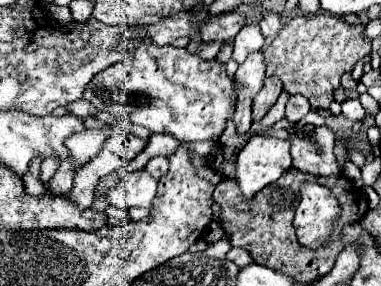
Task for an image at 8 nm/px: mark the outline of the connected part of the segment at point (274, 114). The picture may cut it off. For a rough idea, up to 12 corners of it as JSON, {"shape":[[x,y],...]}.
{"shape":[[283,91],[268,113],[250,127],[250,135],[285,117],[289,95]]}

